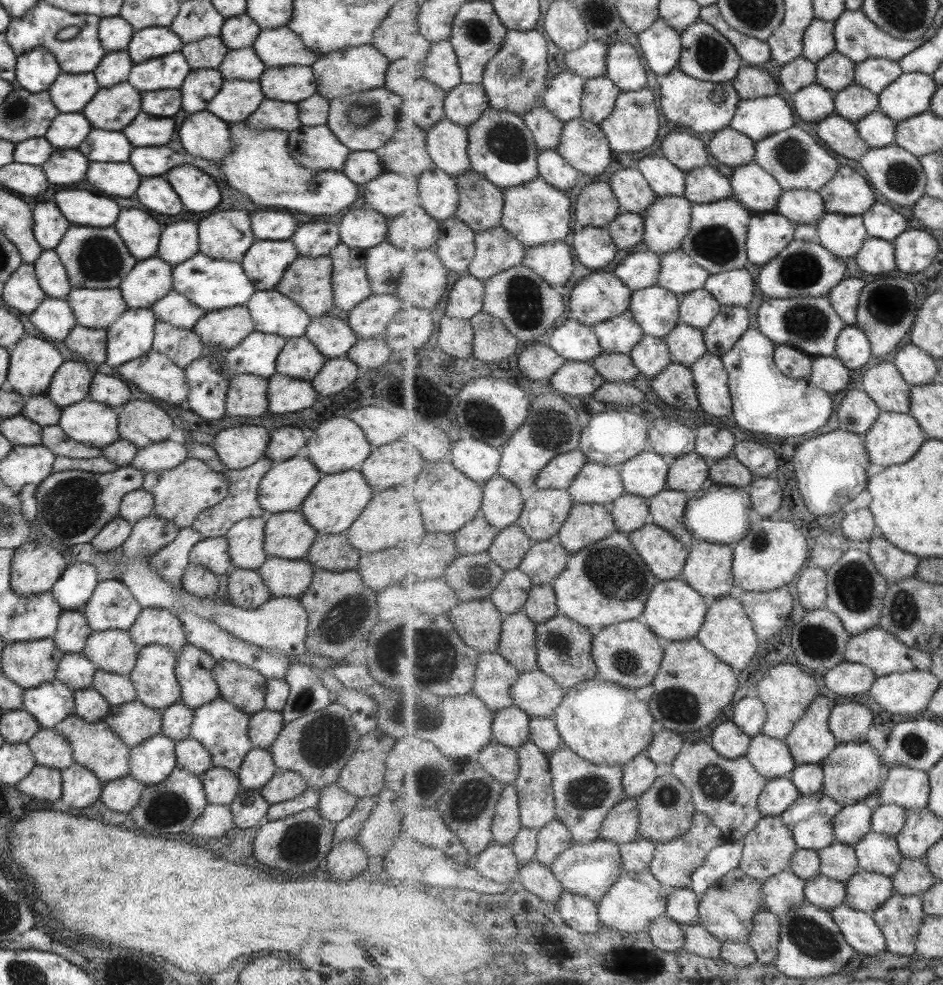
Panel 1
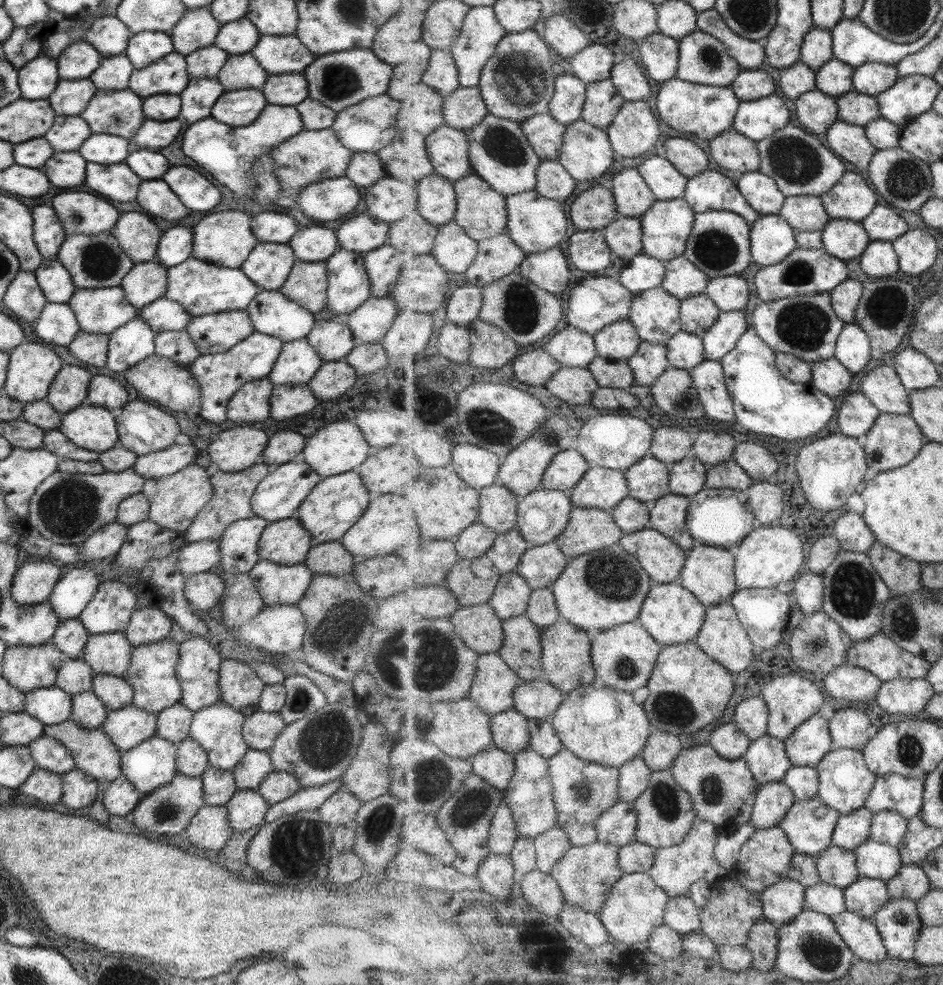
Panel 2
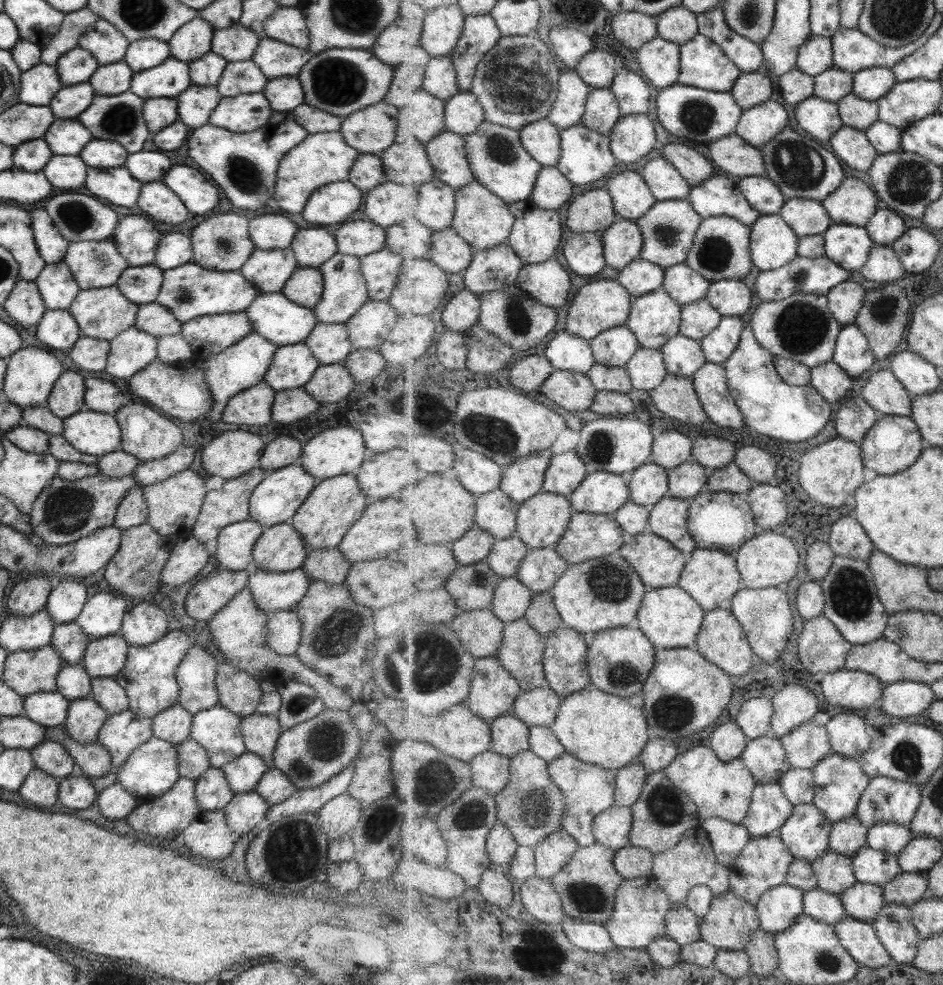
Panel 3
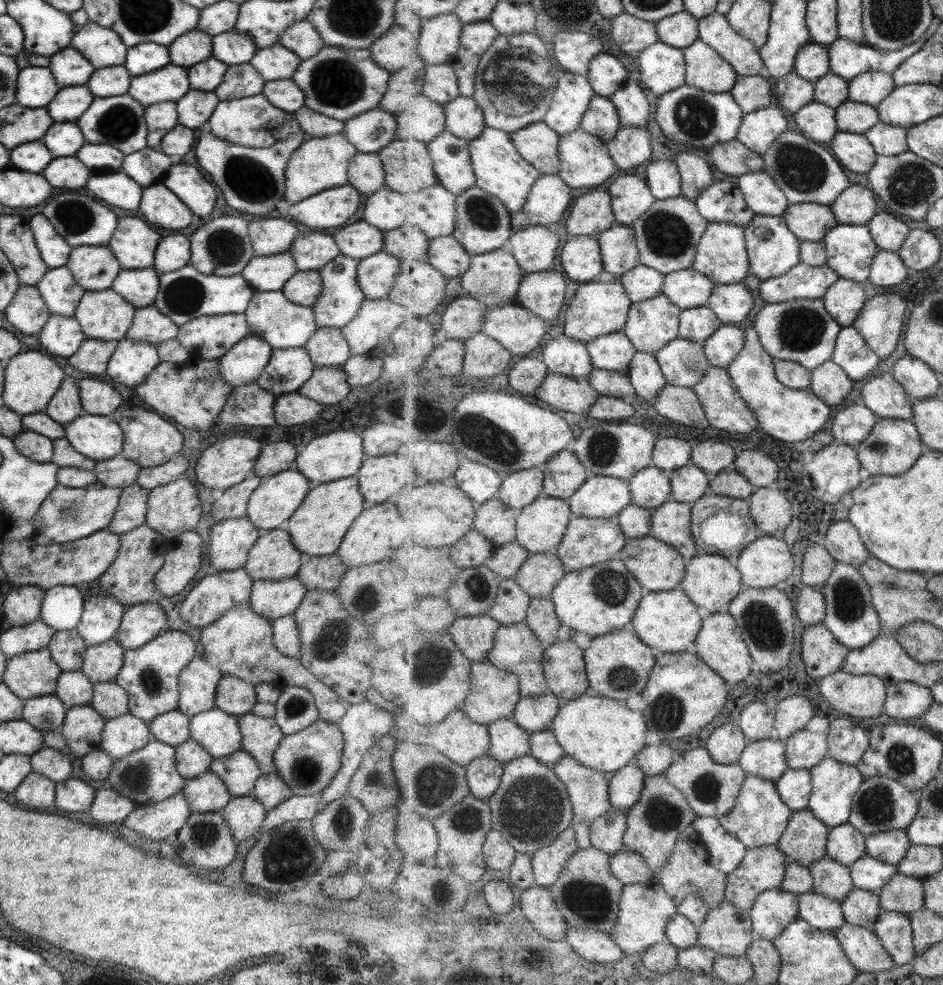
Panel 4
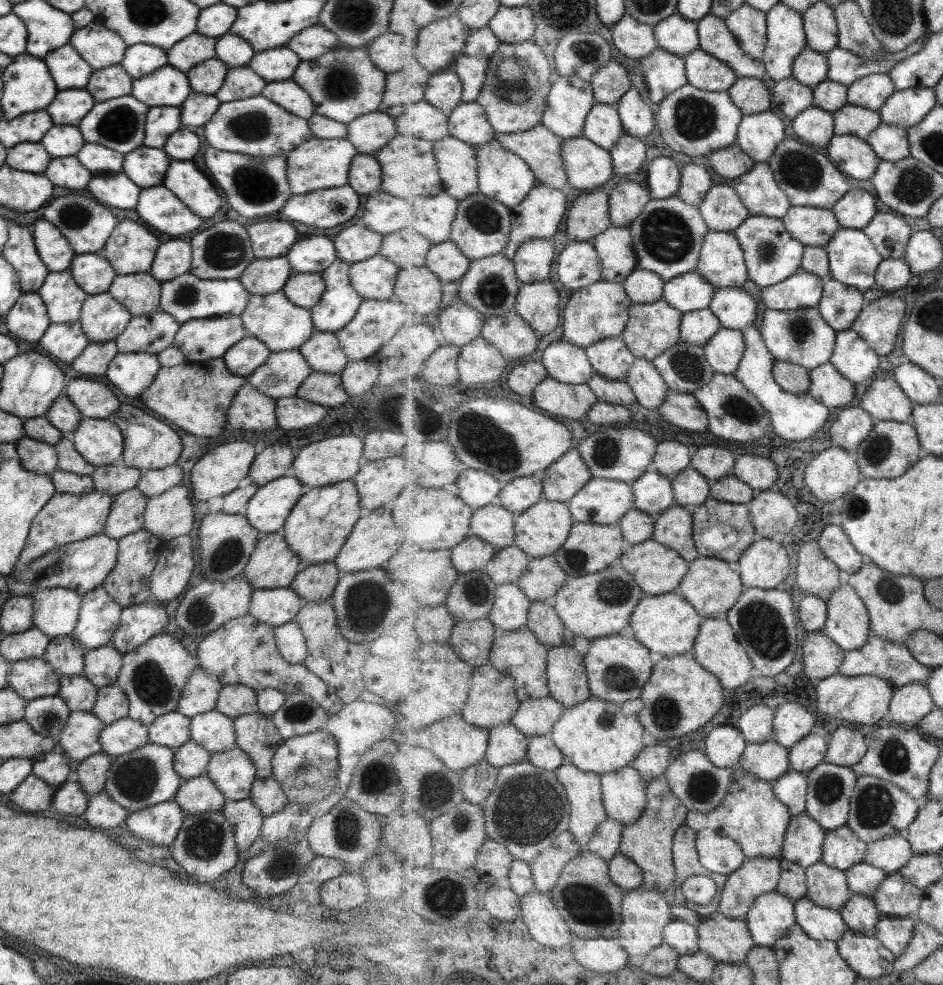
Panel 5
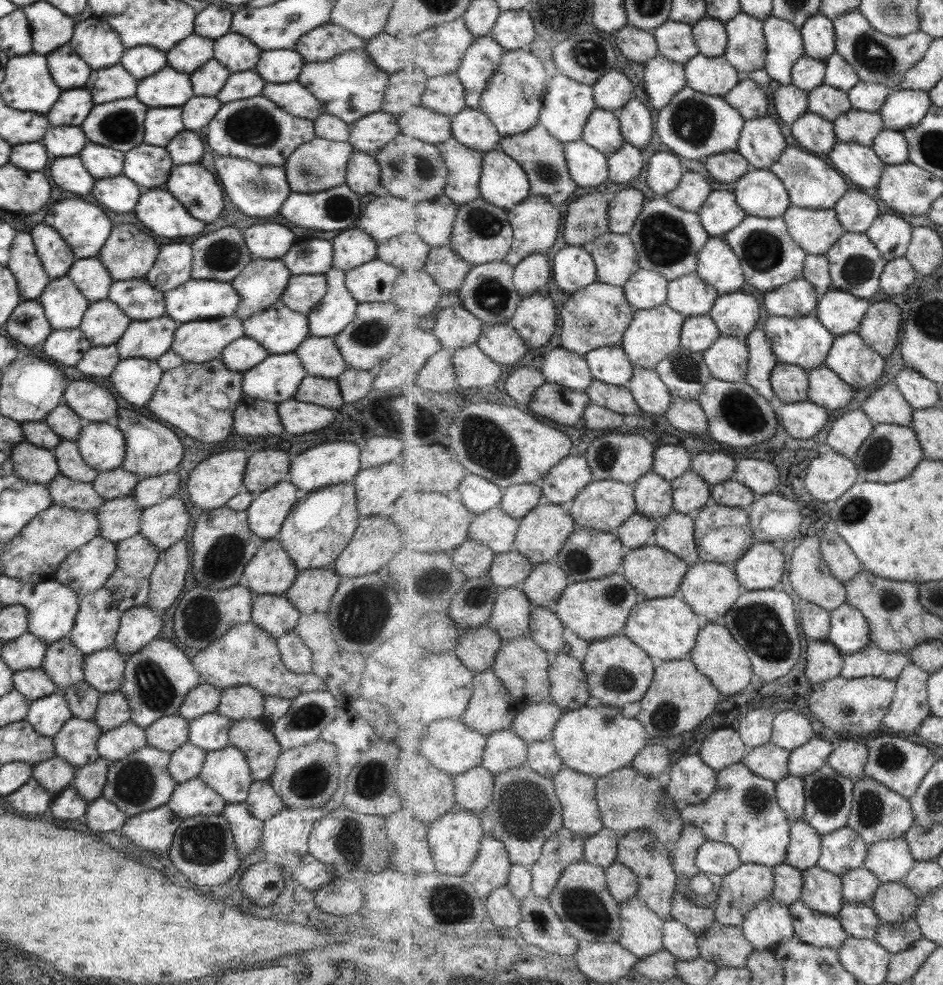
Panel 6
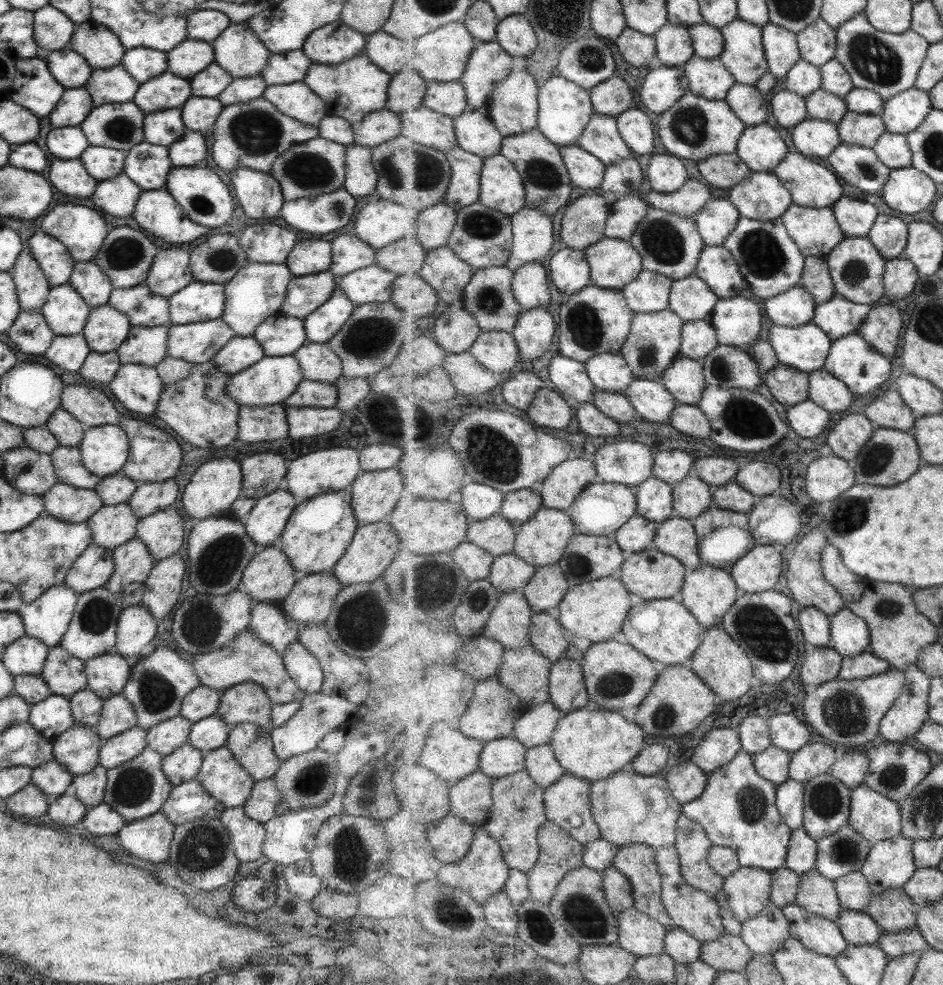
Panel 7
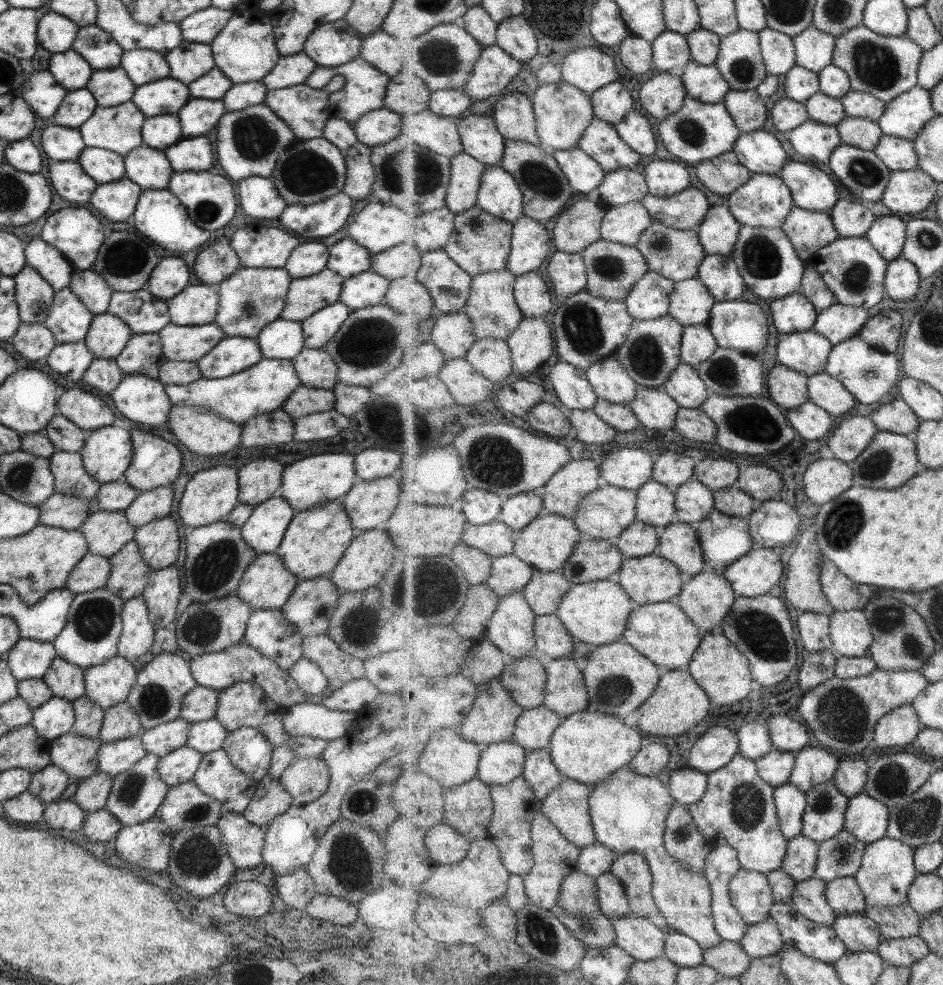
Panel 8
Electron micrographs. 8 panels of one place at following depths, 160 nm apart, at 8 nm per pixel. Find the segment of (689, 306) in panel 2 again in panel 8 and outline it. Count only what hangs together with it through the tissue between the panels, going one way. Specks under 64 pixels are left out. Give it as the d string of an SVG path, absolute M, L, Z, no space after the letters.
M709 324L687 326L682 339L682 362L697 368L707 362L719 347Z

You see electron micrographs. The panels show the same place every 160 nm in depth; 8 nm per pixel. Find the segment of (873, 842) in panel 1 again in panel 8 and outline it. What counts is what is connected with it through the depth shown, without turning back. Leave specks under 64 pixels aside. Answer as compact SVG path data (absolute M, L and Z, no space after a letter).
M840 877L829 881L826 897L839 916L862 914L867 908L866 895L854 877Z

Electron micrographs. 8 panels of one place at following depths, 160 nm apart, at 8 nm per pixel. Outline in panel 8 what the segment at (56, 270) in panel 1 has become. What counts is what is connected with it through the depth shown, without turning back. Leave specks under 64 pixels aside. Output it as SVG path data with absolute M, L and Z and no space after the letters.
M66 287L53 294L51 311L42 324L51 332L56 344L84 343L93 317Z

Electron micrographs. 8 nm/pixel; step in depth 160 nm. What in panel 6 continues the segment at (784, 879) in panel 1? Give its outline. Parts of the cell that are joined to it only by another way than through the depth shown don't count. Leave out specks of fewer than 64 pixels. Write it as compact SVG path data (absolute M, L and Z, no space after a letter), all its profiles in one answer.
M772 896L750 910L742 929L757 951L774 950L795 936L794 915L790 907Z

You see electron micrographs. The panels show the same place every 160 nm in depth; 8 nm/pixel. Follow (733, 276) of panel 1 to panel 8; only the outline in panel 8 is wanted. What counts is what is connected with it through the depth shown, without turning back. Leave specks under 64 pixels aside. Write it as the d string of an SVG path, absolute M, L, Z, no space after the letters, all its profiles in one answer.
M747 300L717 301L707 324L723 348L757 356L767 346L769 324L759 304Z

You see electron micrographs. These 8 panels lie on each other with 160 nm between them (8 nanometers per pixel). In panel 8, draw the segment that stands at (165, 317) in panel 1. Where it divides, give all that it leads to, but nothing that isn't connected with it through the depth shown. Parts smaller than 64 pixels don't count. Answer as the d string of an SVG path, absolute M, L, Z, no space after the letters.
M133 333L114 361L123 375L142 374L158 379L160 366L166 358L156 333Z

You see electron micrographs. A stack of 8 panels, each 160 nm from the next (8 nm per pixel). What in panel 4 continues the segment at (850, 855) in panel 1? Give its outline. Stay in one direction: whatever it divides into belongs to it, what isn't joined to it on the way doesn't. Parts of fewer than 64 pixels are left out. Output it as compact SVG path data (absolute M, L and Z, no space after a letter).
M826 856L810 866L815 878L813 892L842 901L854 888L849 866Z

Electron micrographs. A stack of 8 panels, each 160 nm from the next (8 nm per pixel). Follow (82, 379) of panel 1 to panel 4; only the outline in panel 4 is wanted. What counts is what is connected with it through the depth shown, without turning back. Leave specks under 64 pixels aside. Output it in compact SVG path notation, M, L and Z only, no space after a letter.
M65 376L43 413L63 426L79 417L81 410L77 385L73 382L73 378Z

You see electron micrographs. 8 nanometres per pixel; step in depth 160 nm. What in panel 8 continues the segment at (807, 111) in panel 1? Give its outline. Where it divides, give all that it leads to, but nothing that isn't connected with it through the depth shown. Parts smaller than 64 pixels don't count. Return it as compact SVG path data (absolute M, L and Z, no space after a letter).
M807 120L787 135L792 146L809 160L828 163L834 150L843 144L837 125Z

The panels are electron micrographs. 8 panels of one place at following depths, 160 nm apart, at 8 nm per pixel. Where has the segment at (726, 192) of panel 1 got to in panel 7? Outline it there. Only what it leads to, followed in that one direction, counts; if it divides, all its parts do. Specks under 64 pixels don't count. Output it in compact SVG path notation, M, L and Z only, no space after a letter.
M711 199L694 221L709 246L721 246L738 227L741 214L729 199Z

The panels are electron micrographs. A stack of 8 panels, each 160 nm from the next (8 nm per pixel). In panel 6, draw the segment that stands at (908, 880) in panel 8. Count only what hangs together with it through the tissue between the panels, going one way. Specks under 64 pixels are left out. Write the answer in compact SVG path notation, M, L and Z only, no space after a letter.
M905 838L875 842L869 845L865 868L883 883L904 882L916 863L910 843Z

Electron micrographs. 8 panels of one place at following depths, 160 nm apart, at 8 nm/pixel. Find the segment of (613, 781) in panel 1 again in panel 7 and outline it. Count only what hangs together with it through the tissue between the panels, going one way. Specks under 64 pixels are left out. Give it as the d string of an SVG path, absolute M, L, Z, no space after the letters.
M566 773L545 789L547 818L556 822L584 844L602 838L593 816L590 780Z

